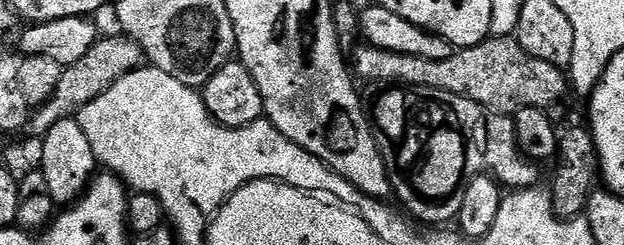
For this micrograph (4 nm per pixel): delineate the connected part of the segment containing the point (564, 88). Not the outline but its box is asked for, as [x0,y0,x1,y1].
[351,35,571,119]

